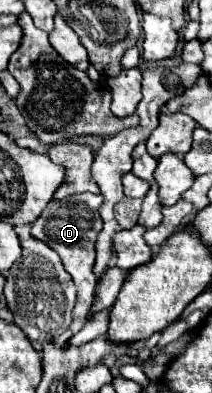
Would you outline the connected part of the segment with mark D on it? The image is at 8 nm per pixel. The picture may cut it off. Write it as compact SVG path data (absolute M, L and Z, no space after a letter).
M80 193L70 197L70 203L60 203L58 209L46 213L42 213L34 223L32 223L32 237L40 239L42 243L46 243L50 249L54 249L60 257L62 263L66 267L66 271L72 275L76 287L78 287L78 301L72 313L72 325L66 333L62 333L62 337L54 339L54 345L62 347L74 333L78 333L90 315L90 307L92 307L92 297L96 291L96 283L98 279L92 273L92 265L94 265L94 241L102 229L102 217L98 213L100 205L102 205L104 197L102 195L94 195L94 193Z

